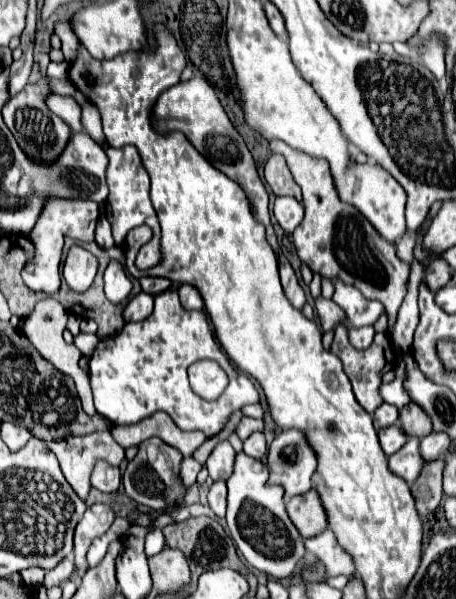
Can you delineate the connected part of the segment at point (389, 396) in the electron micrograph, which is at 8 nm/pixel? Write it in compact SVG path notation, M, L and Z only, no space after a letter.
M399 374L393 382L389 382L389 384L381 384L381 398L383 398L387 404L393 404L393 406L397 406L397 408L403 408L405 404L411 402L411 400L409 400L409 394L407 394L405 388L403 388L403 378L401 378L401 374Z

